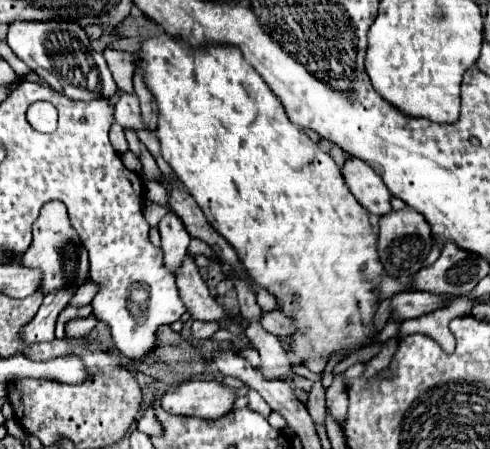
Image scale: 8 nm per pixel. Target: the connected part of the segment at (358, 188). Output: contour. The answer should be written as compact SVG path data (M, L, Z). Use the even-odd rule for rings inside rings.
M348 158L342 168L342 176L344 176L350 192L370 214L384 216L384 214L392 212L390 190L366 162L362 162L358 158Z

